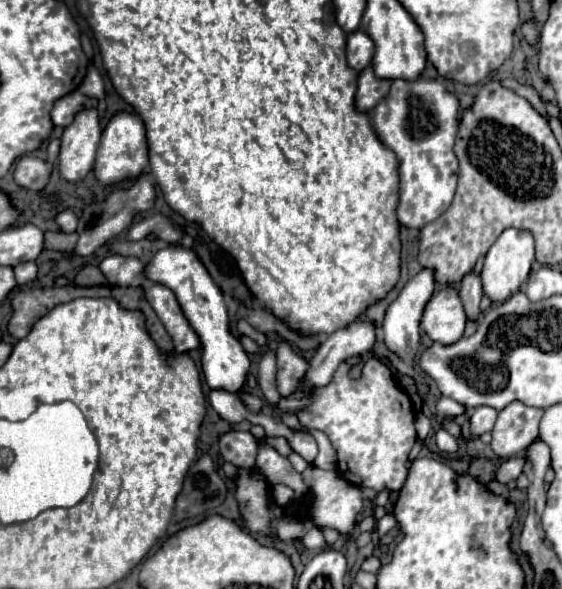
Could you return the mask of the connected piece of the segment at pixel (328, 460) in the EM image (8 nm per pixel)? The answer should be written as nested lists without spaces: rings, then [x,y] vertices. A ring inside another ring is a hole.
[[[307,430],[319,444],[319,454],[317,458],[313,460],[313,464],[317,468],[323,468],[323,470],[335,470],[335,450],[331,446],[331,442],[327,440],[327,436],[319,430]]]

